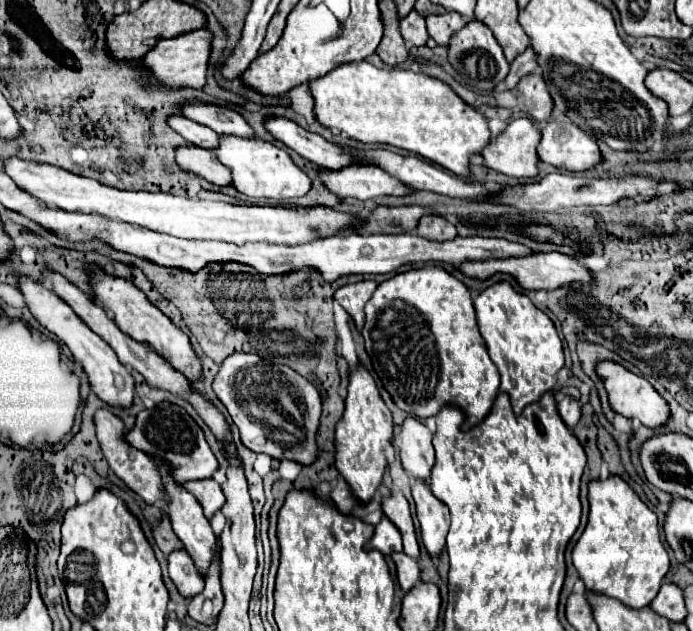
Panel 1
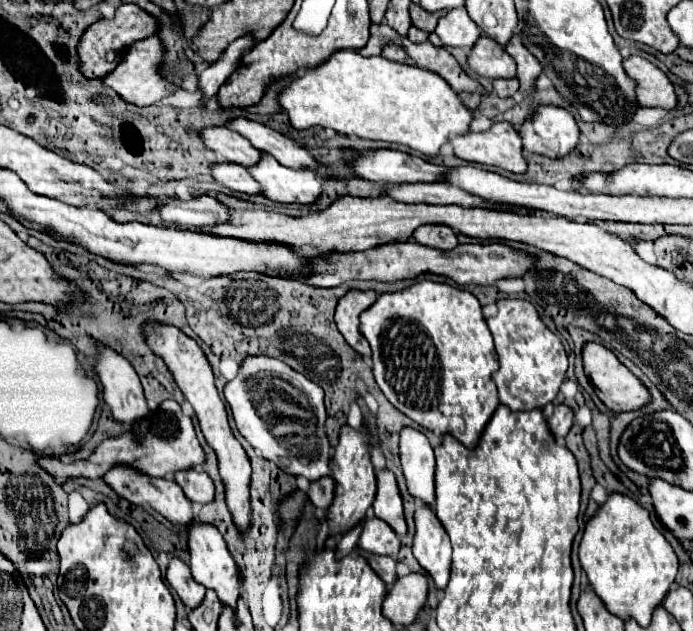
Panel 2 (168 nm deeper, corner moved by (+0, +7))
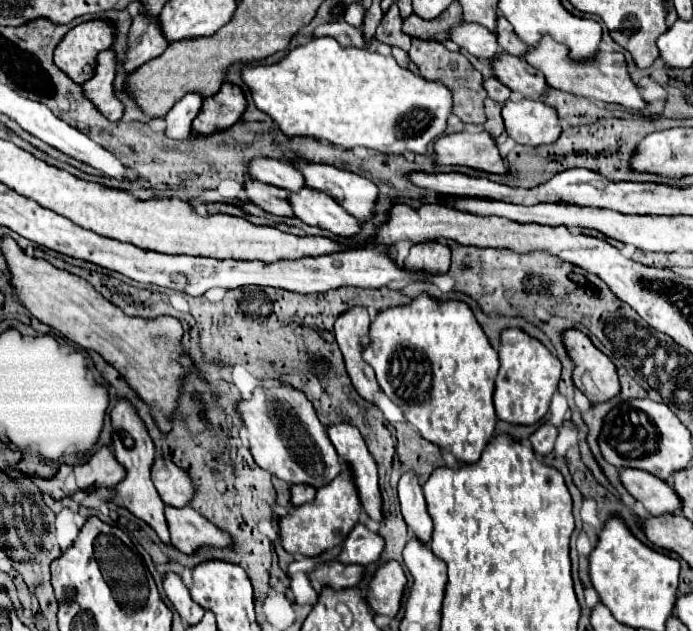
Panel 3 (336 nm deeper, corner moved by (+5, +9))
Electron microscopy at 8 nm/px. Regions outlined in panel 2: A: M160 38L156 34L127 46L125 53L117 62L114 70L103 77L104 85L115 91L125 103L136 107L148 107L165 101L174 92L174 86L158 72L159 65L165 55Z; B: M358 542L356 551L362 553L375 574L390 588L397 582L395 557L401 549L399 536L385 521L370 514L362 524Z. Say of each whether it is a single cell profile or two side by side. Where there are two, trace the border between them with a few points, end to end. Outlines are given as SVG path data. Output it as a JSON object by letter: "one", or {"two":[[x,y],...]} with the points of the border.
{"A":"one","B":{"two":[[362,553],[367,551],[394,558]]}}

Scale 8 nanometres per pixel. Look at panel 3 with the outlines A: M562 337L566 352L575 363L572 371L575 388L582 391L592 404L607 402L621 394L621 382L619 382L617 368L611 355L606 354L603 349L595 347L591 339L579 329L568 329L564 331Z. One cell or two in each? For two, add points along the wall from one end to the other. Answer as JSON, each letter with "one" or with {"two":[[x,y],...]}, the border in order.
{"A":"one"}

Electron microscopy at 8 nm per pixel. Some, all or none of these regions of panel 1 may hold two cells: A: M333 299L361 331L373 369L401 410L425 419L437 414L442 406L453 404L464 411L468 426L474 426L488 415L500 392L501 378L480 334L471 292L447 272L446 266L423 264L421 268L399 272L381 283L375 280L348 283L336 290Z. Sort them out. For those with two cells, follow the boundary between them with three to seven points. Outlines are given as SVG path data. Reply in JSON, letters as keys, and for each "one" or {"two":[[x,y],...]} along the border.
{"A":{"two":[[378,283],[364,306],[364,322],[361,331]]}}

